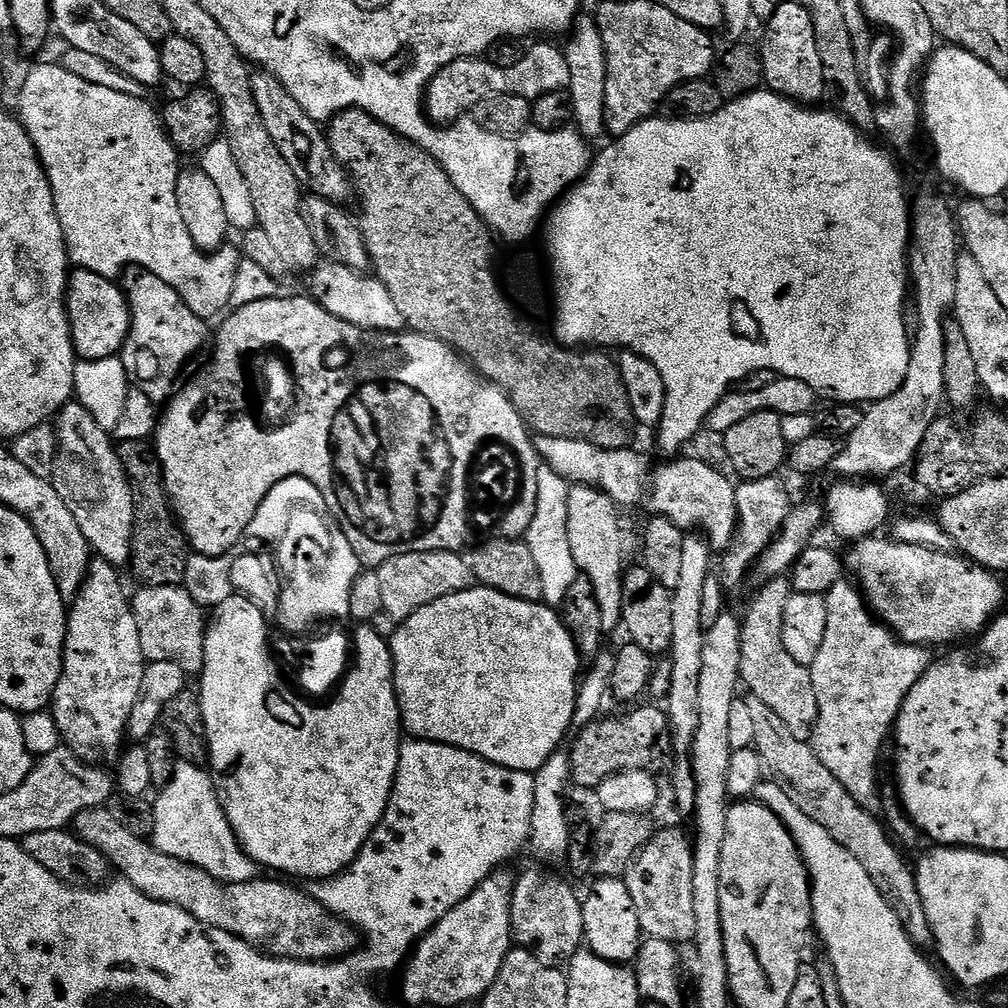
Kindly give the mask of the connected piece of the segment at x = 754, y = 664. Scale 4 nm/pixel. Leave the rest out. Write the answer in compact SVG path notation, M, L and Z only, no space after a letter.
M787 577L769 579L760 588L760 602L750 604L748 621L744 620L742 624L740 678L759 703L775 710L781 723L810 726L818 716L818 696L809 672L811 669L793 658L784 641L785 615L782 606L786 598L792 598L786 588L794 588Z

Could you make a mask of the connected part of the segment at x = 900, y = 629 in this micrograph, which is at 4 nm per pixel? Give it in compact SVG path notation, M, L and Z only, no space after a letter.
M873 534L859 541L859 543L855 545L856 560L858 563L860 563L860 580L862 583L864 583L865 591L863 590L863 593L866 595L867 601L871 604L871 607L875 609L875 611L878 613L879 619L881 621L884 621L891 629L894 629L897 633L899 633L903 641L907 641L911 644L917 644L917 645L923 645L923 646L933 646L932 644L952 644L952 643L953 643L952 645L955 645L957 642L960 642L960 641L955 642L955 640L960 640L963 638L963 636L972 636L975 634L975 632L976 632L976 635L983 633L984 629L987 628L990 624L992 624L994 617L997 615L997 613L1001 611L1001 609L999 608L1002 607L1004 604L1004 588L1002 585L1000 585L999 578L1001 579L1001 577L997 575L995 571L989 570L985 568L983 564L979 562L973 562L971 559L965 558L966 560L963 560L963 558L960 556L951 556L951 554L948 553L948 550L941 550L939 548L928 547L925 544L904 544L902 541L895 538L888 538L888 540L883 540L882 537L883 535Z

